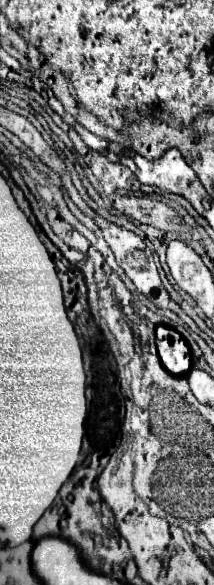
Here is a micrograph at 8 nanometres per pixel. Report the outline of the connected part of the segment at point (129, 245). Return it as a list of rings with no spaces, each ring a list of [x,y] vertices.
[[[70,187],[70,199],[80,207],[80,211],[82,211],[84,215],[90,215],[90,217],[96,221],[96,225],[100,227],[100,231],[102,231],[102,235],[104,235],[108,247],[110,247],[112,253],[116,255],[118,265],[120,265],[120,267],[124,269],[124,273],[136,283],[136,289],[138,289],[142,295],[146,295],[146,297],[148,297],[158,309],[168,309],[168,303],[174,303],[174,301],[170,299],[168,291],[162,287],[162,281],[160,281],[160,275],[158,275],[156,263],[154,263],[154,259],[152,259],[152,253],[150,253],[148,247],[144,245],[144,241],[142,241],[138,235],[134,235],[132,231],[122,229],[122,227],[118,227],[118,225],[114,225],[114,223],[110,223],[110,221],[98,217],[98,215],[96,215],[96,213],[94,213],[94,211],[82,201],[82,197],[80,197],[72,187]]]

